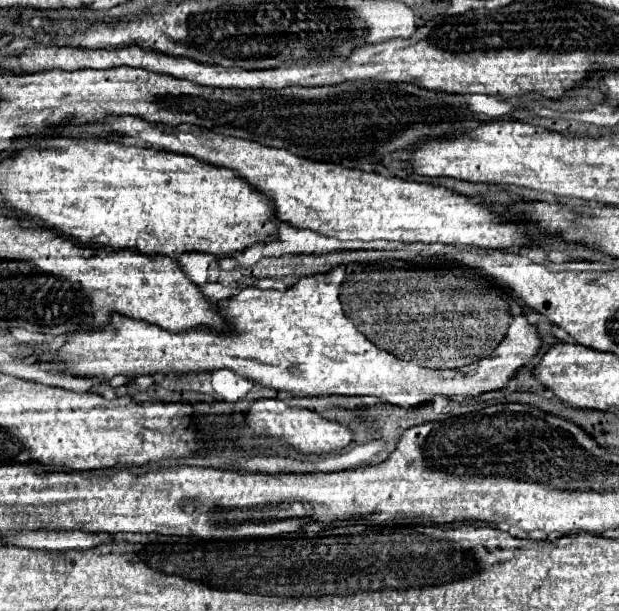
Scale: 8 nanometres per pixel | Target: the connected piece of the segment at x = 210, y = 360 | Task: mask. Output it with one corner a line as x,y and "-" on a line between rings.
333,269
323,275
301,277
283,293
263,291
259,287
241,289
235,297
217,303
219,311
233,327
227,335
217,335
209,329
171,333
149,323
145,325
137,319
111,319
111,327
107,327
107,331
69,335
69,343
61,347
59,353
49,351
51,359
47,361
65,363
71,373
99,379
111,379
121,373
139,377
155,373
189,375
229,369
245,379
277,391
289,391
299,397
387,397
403,393
403,407
419,407
431,403
435,395
477,397
503,389
543,345
537,327
527,321
523,305
517,303
511,307
515,311
515,319
511,321
503,343
499,343
491,357
481,359
479,363
461,369
433,371
417,365
415,361
395,359
395,355
375,347
375,343
367,343
367,337
359,331
359,303
341,301
345,275
347,271

